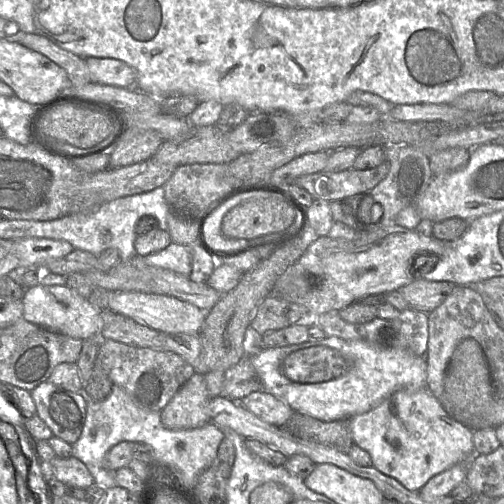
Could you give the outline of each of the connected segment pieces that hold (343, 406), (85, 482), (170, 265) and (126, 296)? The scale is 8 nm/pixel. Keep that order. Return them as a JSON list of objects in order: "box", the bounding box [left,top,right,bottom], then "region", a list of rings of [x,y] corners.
[{"box":[252,337,427,421],"region":[[[325,337],[321,340],[309,340],[305,343],[289,346],[259,349],[252,354],[252,364],[259,377],[261,389],[286,403],[293,411],[322,421],[351,419],[377,407],[383,400],[402,389],[420,389],[427,387],[427,362],[425,356],[417,356],[406,349],[384,349],[358,340],[344,340],[337,337]]]},{"box":[46,456,95,490],"region":[[[56,456],[46,463],[46,470],[48,477],[54,477],[66,486],[74,486],[86,490],[95,483],[86,465],[73,456],[67,458]]]},{"box":[144,242,192,277],"region":[[[171,242],[165,249],[145,256],[144,261],[188,277],[192,271],[191,247]]]},{"box":[108,292,206,335],"region":[[[111,292],[108,310],[165,334],[198,335],[206,316],[206,312],[176,297],[138,292]]]}]

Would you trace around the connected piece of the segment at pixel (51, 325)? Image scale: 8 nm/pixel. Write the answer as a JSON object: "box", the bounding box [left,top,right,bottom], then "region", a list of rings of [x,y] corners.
{"box":[22,285,103,340],"region":[[[36,285],[25,289],[22,302],[23,318],[27,322],[50,332],[63,334],[80,340],[100,338],[103,326],[101,311],[94,308],[86,298],[67,285]]]}

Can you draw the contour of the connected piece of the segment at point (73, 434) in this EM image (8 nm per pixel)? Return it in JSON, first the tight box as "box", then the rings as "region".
{"box":[30,381,88,446],"region":[[[47,381],[35,387],[30,394],[36,414],[54,436],[72,446],[83,430],[88,404],[85,394],[65,390]]]}

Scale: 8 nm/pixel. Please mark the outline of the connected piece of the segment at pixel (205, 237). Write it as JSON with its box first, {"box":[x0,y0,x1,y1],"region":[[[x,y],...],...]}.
{"box":[201,191,278,253],"region":[[[247,191],[226,201],[202,223],[201,238],[203,242],[212,250],[225,253],[249,248],[247,246],[248,240],[224,238],[220,232],[220,225],[226,213],[235,206],[249,200],[262,198],[278,198],[278,196],[270,191]]]}

